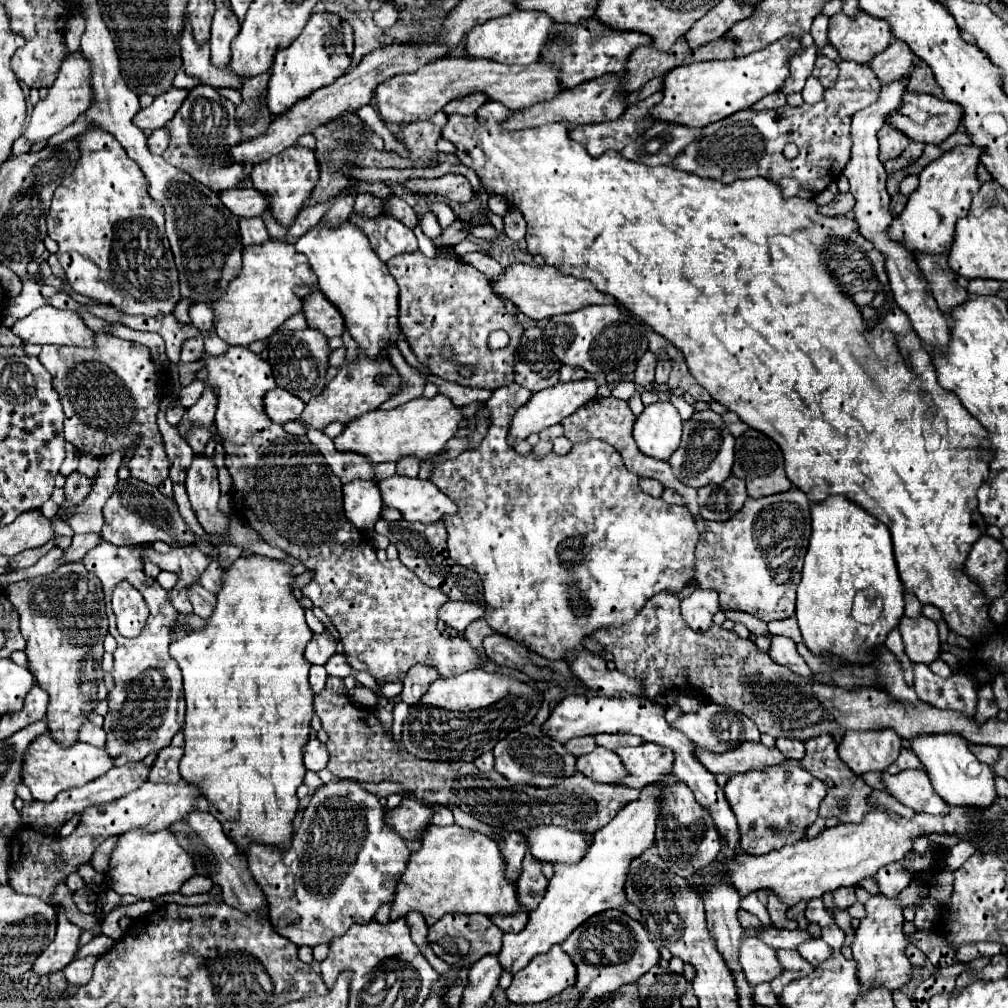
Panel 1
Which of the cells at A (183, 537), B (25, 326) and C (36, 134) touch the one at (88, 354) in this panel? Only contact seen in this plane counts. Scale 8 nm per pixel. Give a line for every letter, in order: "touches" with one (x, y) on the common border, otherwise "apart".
A: touches (144, 481)
B: touches (71, 345)
C: apart

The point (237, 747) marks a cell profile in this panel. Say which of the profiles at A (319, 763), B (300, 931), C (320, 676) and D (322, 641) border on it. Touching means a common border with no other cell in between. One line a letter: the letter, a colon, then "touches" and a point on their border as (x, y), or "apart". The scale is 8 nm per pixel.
A: touches (302, 754)
B: touches (269, 845)
C: touches (308, 680)
D: touches (305, 649)

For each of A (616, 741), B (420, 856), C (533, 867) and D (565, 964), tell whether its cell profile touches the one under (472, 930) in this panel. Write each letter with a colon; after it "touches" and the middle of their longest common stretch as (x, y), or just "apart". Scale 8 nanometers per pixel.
A: apart
B: touches (460, 912)
C: apart
D: apart

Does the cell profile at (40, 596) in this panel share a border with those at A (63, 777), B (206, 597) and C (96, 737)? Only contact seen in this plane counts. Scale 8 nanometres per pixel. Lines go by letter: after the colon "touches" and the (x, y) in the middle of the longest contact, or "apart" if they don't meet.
A: touches (60, 742)
B: apart
C: touches (79, 727)

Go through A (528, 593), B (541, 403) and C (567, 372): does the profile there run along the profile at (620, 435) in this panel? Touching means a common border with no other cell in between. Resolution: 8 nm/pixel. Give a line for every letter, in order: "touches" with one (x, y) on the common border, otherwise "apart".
A: touches (615, 450)
B: touches (577, 409)
C: apart

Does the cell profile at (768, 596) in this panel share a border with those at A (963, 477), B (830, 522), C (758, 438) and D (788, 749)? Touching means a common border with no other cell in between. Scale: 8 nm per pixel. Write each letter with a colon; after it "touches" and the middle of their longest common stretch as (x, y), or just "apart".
A: touches (803, 492)
B: touches (800, 578)
C: touches (770, 494)
D: apart

